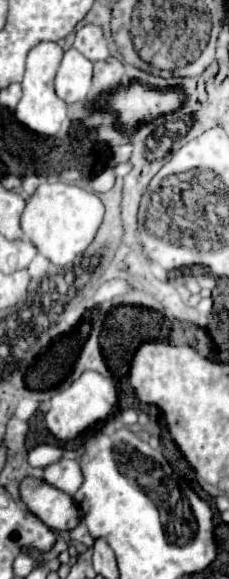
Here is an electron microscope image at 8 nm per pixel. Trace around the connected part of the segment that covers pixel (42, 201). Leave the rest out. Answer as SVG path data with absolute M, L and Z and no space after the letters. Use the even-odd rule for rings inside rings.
M61 181L43 183L29 197L27 207L21 215L21 229L29 241L55 265L67 265L77 255L81 255L89 243L95 239L95 233L103 221L103 203L101 199L77 185L67 185Z

